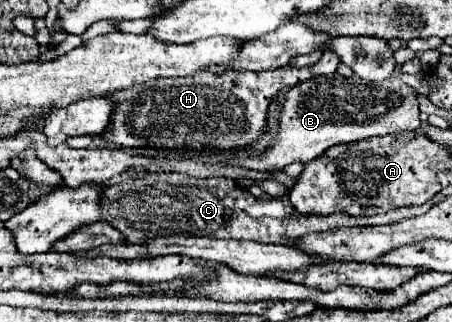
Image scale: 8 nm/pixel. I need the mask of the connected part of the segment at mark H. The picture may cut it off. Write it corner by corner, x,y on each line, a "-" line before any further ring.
325,51
321,61
317,65
311,65
311,67
281,67
281,69
267,69
267,71
261,71
261,73
253,73
253,71
225,71
223,75
213,75
213,73
195,73
195,77
171,77
167,81
153,81
151,85
135,85
135,89
123,89
123,93
115,93
115,97
111,97
117,107
115,107
115,117
111,119
111,125
107,127
107,131
103,133
107,137
109,143
113,143
115,147
169,147
169,149
191,149
191,151
199,151
203,147
207,149
233,149
233,147
243,147
243,145
251,145
257,141
259,133
263,131
265,127
265,113
267,113
267,105
269,101
283,89
283,87
291,87
291,85
297,85
301,81
307,81
311,77
317,77
317,75
333,75
337,71
337,67
341,65
341,59
337,53
333,51

